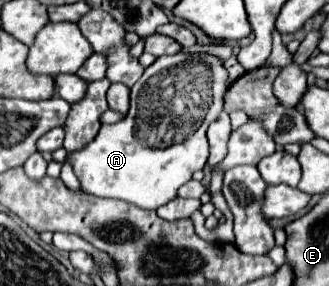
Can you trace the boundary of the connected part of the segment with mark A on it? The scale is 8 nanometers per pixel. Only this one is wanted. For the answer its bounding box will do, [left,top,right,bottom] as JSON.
[67,54,227,210]

